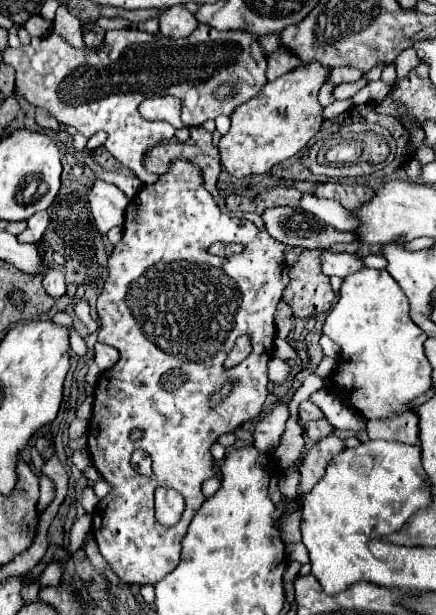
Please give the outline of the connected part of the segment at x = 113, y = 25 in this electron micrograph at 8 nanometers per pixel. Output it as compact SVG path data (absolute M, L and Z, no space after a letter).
M101 17L97 21L99 27L103 29L125 29L125 27L135 27L131 21L125 21L125 19L107 19L107 17Z

